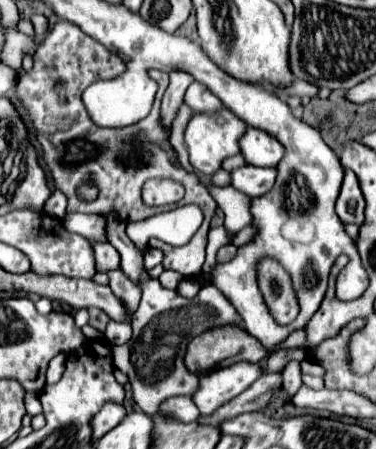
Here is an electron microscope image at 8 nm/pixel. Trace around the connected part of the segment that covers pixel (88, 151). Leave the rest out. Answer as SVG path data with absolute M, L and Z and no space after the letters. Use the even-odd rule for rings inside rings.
M59 20L46 39L40 43L34 55L34 67L30 73L22 73L18 77L18 95L26 105L34 127L38 131L38 143L44 151L44 161L52 171L56 187L68 197L68 213L96 213L108 215L116 211L124 221L128 219L142 219L142 185L154 177L166 177L184 185L186 195L180 205L196 203L204 211L204 223L190 239L190 243L182 247L172 247L160 239L150 239L148 247L160 249L164 253L162 265L164 269L178 271L182 277L200 277L202 265L206 259L206 239L208 239L208 225L216 209L216 201L210 195L208 187L194 175L188 173L180 161L178 153L170 145L170 131L162 125L160 119L160 101L164 89L168 87L168 73L150 69L148 75L158 83L158 93L154 107L148 117L142 121L112 129L112 127L98 127L84 109L82 91L98 79L112 79L126 71L126 63L108 51L104 45L86 37L80 28L65 20ZM92 179L100 195L94 203L82 203L76 197L76 185L82 181Z

